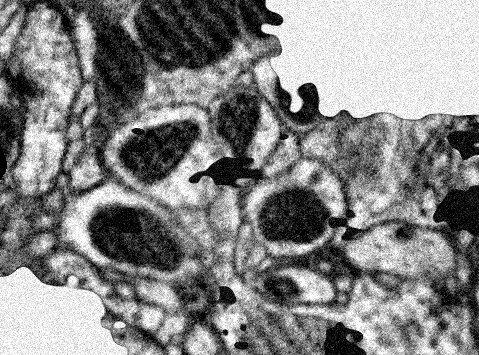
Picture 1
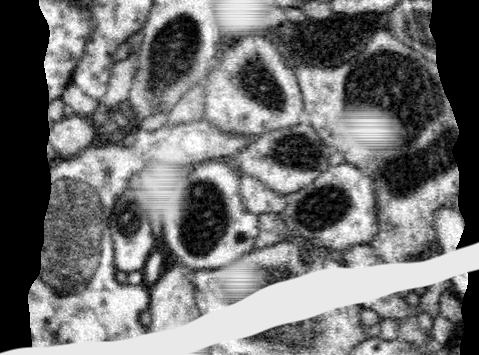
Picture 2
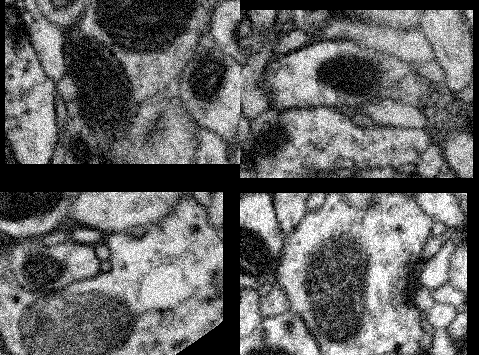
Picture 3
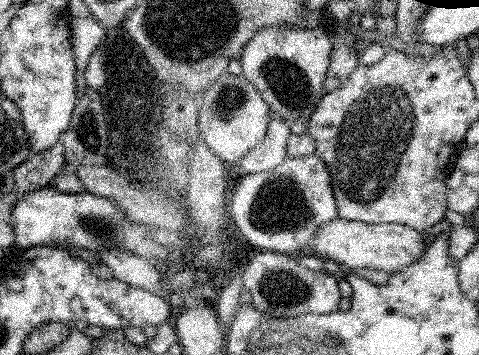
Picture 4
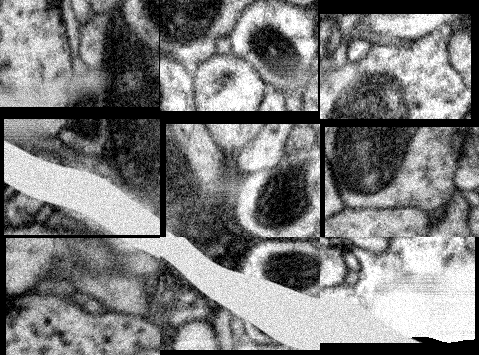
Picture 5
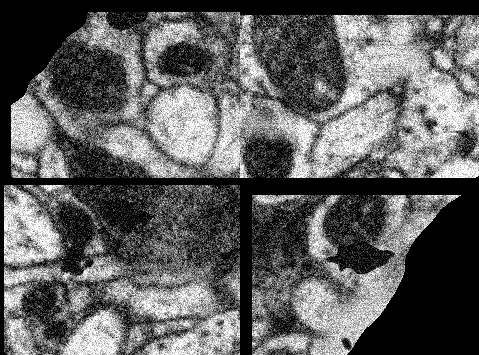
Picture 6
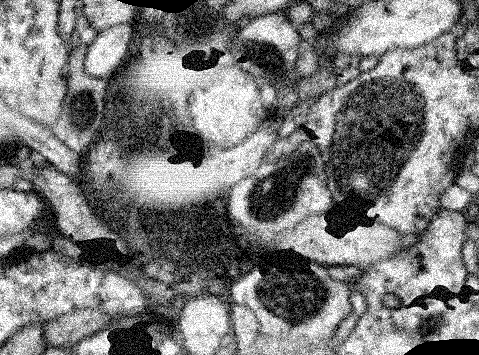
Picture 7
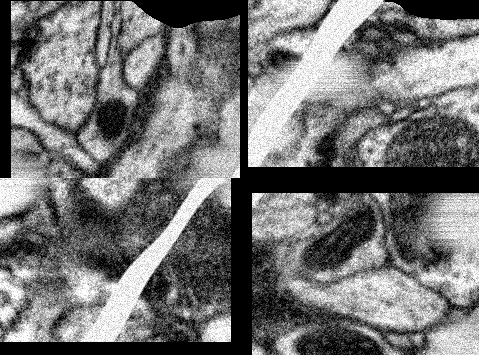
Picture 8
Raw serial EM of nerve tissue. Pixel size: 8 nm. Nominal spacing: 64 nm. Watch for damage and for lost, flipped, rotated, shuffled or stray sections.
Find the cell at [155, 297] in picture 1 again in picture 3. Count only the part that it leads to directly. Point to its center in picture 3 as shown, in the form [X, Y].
[384, 112]

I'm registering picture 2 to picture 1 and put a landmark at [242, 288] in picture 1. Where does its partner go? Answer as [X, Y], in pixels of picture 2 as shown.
[126, 175]

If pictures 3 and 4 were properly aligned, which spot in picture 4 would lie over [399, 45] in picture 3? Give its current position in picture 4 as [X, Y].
[164, 213]

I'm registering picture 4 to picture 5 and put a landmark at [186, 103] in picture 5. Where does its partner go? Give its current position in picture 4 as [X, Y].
[188, 122]

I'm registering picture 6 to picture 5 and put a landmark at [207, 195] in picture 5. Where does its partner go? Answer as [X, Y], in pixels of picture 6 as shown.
[215, 200]

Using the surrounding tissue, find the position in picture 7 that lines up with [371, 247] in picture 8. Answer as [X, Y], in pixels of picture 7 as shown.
[314, 185]

